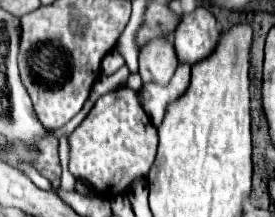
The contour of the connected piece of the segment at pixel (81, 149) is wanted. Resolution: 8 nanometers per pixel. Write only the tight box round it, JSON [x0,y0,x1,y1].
[70,86,156,198]

